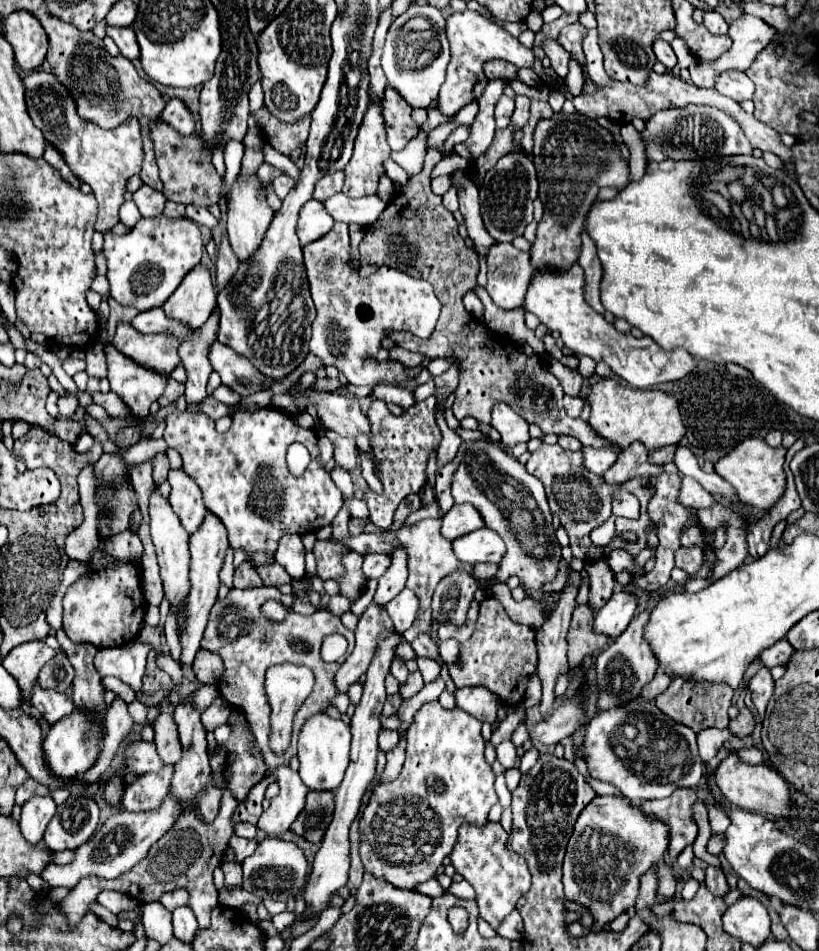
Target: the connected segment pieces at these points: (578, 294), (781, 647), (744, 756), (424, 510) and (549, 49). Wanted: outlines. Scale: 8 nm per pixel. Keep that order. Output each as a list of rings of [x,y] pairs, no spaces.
[[[573,264],[571,270],[537,270],[529,282],[525,294],[525,308],[533,312],[549,332],[559,332],[567,348],[577,354],[591,356],[595,362],[605,362],[617,376],[627,380],[635,388],[649,388],[661,382],[671,382],[687,376],[695,368],[693,356],[677,348],[673,352],[663,350],[649,336],[635,338],[633,334],[621,334],[601,314],[597,314],[583,298],[583,270]]]
[[[781,640],[781,642],[775,642],[773,646],[769,646],[769,650],[763,650],[763,654],[759,656],[761,662],[769,668],[777,666],[777,664],[787,664],[789,658],[793,654],[793,648],[787,640]]]
[[[747,748],[747,750],[739,750],[741,760],[749,762],[749,764],[763,764],[763,752],[759,748]]]
[[[431,502],[431,504],[427,504],[427,506],[421,506],[417,512],[413,512],[413,514],[405,520],[405,524],[407,524],[407,526],[413,526],[413,524],[417,524],[419,520],[425,520],[425,518],[439,518],[439,506],[437,506],[437,502]]]
[[[545,38],[543,40],[543,50],[547,54],[547,58],[551,60],[551,68],[565,78],[569,72],[569,52],[561,48],[561,44],[555,38]]]

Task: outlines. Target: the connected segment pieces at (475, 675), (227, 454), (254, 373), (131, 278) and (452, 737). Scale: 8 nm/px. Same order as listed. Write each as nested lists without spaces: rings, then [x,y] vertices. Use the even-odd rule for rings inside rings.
[[[487,596],[481,602],[477,628],[467,644],[463,644],[459,654],[459,664],[449,664],[451,678],[455,686],[485,686],[497,694],[505,704],[517,704],[525,696],[527,676],[537,670],[537,648],[535,648],[535,630],[529,626],[515,624],[501,602],[493,596]]]
[[[261,408],[255,412],[247,412],[247,410],[239,410],[233,414],[233,426],[225,432],[219,434],[215,430],[215,420],[209,418],[207,414],[193,414],[193,412],[171,412],[165,418],[165,442],[169,448],[175,448],[181,458],[183,458],[183,468],[195,478],[197,486],[203,492],[203,502],[207,506],[207,510],[211,510],[213,514],[217,514],[221,518],[221,522],[225,524],[227,532],[229,532],[229,542],[231,548],[237,550],[241,548],[247,554],[247,560],[253,564],[251,554],[255,552],[263,552],[265,556],[273,558],[275,550],[277,550],[277,542],[281,536],[285,534],[307,534],[307,532],[317,532],[319,528],[327,526],[333,522],[333,518],[337,516],[339,508],[343,506],[343,494],[337,488],[337,484],[331,478],[331,472],[321,466],[321,462],[315,462],[319,456],[319,446],[317,446],[317,434],[311,428],[301,428],[289,414],[281,412],[281,410],[271,410],[271,408]],[[293,442],[301,442],[307,446],[307,450],[311,452],[311,464],[305,470],[305,474],[301,478],[295,478],[285,464],[285,452],[289,448],[289,444]],[[261,472],[269,472],[279,484],[277,484],[277,500],[259,500],[257,498],[257,490],[253,490],[253,484],[257,488],[267,488],[267,486],[259,486],[259,476]]]
[[[221,342],[211,344],[209,362],[213,370],[221,376],[221,382],[241,394],[241,398],[269,390],[273,386],[273,380],[257,370],[249,358],[237,354],[233,348]]]
[[[141,218],[125,236],[105,232],[103,254],[107,256],[111,296],[119,304],[133,306],[143,312],[155,306],[163,306],[165,298],[169,298],[169,294],[173,294],[173,290],[181,284],[183,274],[201,262],[203,240],[197,224],[187,218]]]
[[[437,700],[427,702],[415,714],[409,736],[407,736],[407,758],[401,774],[377,786],[359,822],[359,856],[363,860],[365,872],[381,878],[395,888],[415,890],[419,884],[435,876],[437,868],[443,864],[445,856],[451,854],[457,842],[457,830],[463,822],[485,826],[487,814],[493,804],[497,804],[497,794],[493,788],[495,774],[483,756],[485,742],[481,738],[481,722],[461,708],[445,710]]]

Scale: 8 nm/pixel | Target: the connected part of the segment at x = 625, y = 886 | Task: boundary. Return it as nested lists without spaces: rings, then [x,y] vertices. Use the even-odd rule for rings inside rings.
[[[595,796],[577,818],[567,854],[563,862],[565,896],[571,902],[583,904],[595,918],[593,930],[601,930],[615,916],[633,906],[637,886],[645,870],[659,866],[659,892],[663,896],[675,894],[675,878],[671,868],[663,862],[667,846],[667,830],[653,818],[645,818],[629,800],[617,796]]]

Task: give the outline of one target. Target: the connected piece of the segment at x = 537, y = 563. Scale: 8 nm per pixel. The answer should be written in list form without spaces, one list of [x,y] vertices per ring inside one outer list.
[[[481,442],[467,448],[465,464],[461,464],[453,476],[453,498],[457,504],[473,504],[485,526],[503,538],[507,552],[495,578],[505,582],[509,576],[519,576],[527,598],[541,604],[547,594],[543,586],[557,578],[561,562],[561,544],[555,538],[545,486],[531,476],[517,458],[505,454],[495,444]]]

